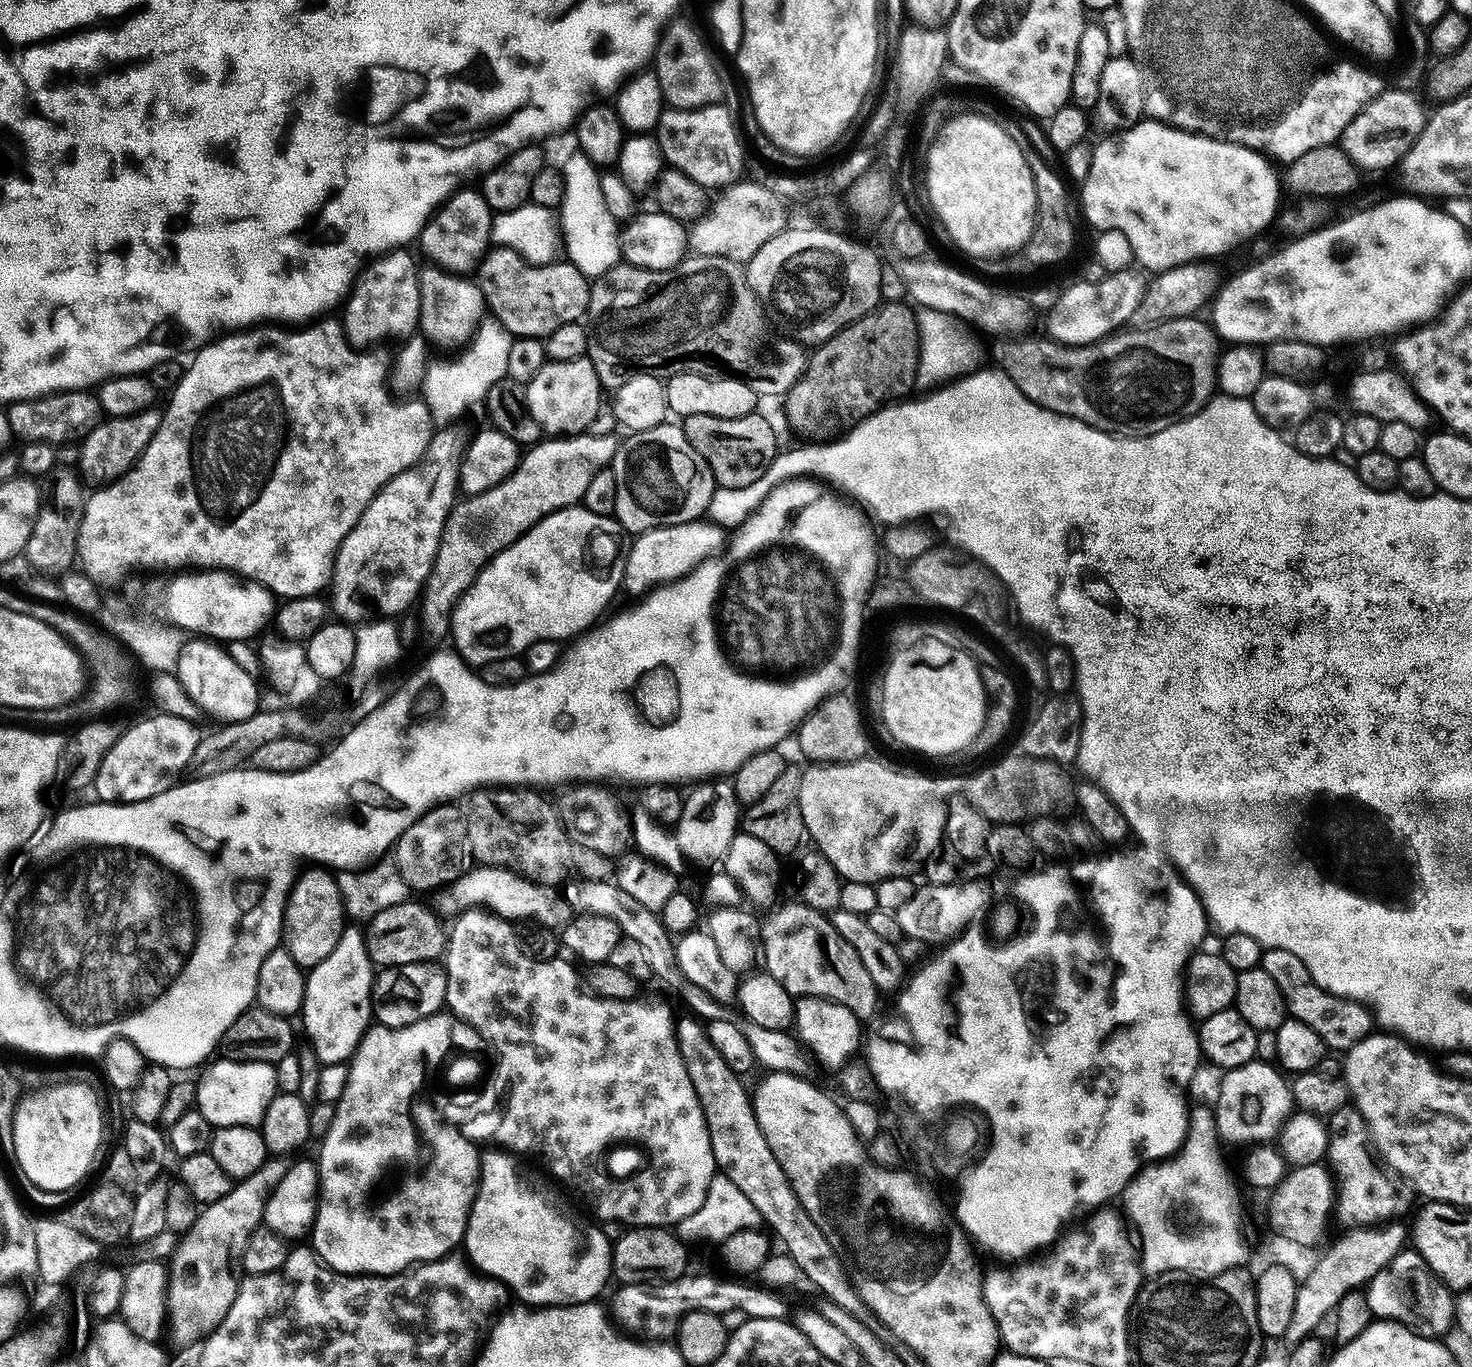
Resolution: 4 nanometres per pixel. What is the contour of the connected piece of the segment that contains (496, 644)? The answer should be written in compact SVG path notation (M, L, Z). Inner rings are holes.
M583 506L574 508L563 508L554 514L550 514L546 518L542 518L542 522L538 522L531 528L526 535L520 536L512 545L506 549L502 549L490 560L480 573L476 580L464 592L464 595L455 603L455 607L451 612L451 631L450 640L453 640L455 651L462 657L465 664L469 666L479 666L486 662L494 662L498 658L510 658L511 656L520 656L524 654L530 646L536 642L543 640L555 640L557 642L571 641L573 638L579 637L581 634L589 631L593 627L592 624L604 612L604 607L611 602L616 596L616 591L621 591L624 583L624 557L626 555L626 533L624 527L620 525L619 520L612 516L603 516L602 514L594 514L590 510L586 510Z

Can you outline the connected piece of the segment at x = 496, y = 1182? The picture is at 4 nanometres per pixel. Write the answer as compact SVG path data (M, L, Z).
M492 1150L496 1152L480 1153L480 1184L476 1187L476 1197L472 1203L472 1209L468 1215L468 1225L464 1231L464 1239L462 1241L463 1251L468 1251L467 1259L470 1261L471 1267L477 1273L483 1274L485 1277L498 1280L509 1293L517 1296L517 1301L523 1302L528 1306L563 1306L565 1304L586 1304L597 1299L596 1296L604 1287L607 1286L608 1280L612 1276L612 1244L610 1236L603 1232L600 1228L595 1228L592 1224L580 1224L575 1228L562 1213L556 1208L551 1208L526 1181L520 1177L520 1168L516 1165L517 1157L507 1150Z

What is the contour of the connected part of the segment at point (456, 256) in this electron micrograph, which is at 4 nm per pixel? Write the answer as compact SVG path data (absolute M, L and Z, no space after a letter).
M464 186L453 192L432 213L418 237L418 244L424 247L429 261L457 274L471 273L488 251L492 239L493 210L486 202L483 191L476 189L475 192L468 187Z

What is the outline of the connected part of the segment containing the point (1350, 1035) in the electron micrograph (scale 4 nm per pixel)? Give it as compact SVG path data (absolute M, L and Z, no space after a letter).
M1265 948L1260 959L1260 968L1274 978L1278 990L1282 990L1282 998L1288 1007L1289 1017L1310 1026L1318 1038L1322 1038L1325 1049L1336 1054L1347 1053L1348 1049L1358 1046L1374 1032L1374 1016L1367 1004L1360 1004L1357 1000L1346 1000L1343 996L1336 996L1310 978L1310 970L1302 962L1302 958L1290 954L1290 950Z

